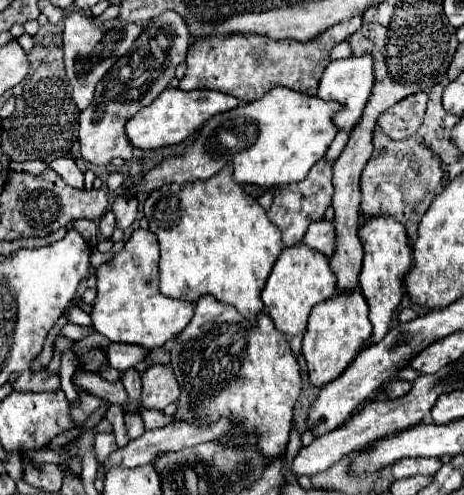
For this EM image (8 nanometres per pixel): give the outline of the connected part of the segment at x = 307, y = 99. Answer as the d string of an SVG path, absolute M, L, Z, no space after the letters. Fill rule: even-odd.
M272 88L260 100L252 100L240 104L232 112L224 112L208 120L202 130L196 134L198 138L190 148L186 148L184 158L168 158L156 168L152 168L138 185L131 185L124 198L136 198L140 191L151 192L170 184L170 182L192 182L192 180L208 180L216 172L220 172L228 162L232 162L236 170L238 184L256 184L262 188L282 186L290 182L300 182L308 174L308 170L326 154L338 130L332 120L336 112L344 108L336 102L324 102L318 96L304 96L302 92L292 92L288 88ZM254 122L258 128L254 134L246 132L246 124ZM238 136L246 136L248 144L236 144Z

